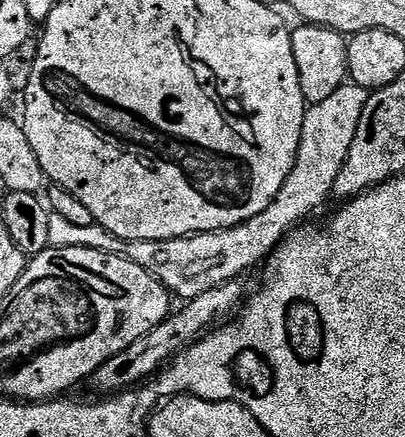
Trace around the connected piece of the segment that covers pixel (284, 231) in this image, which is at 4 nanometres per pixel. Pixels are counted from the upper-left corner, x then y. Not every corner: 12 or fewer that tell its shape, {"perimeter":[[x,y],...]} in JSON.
{"perimeter":[[370,92],[304,112],[286,185],[258,217],[166,241],[52,215],[51,246],[142,265],[187,301],[259,268],[327,199]]}

